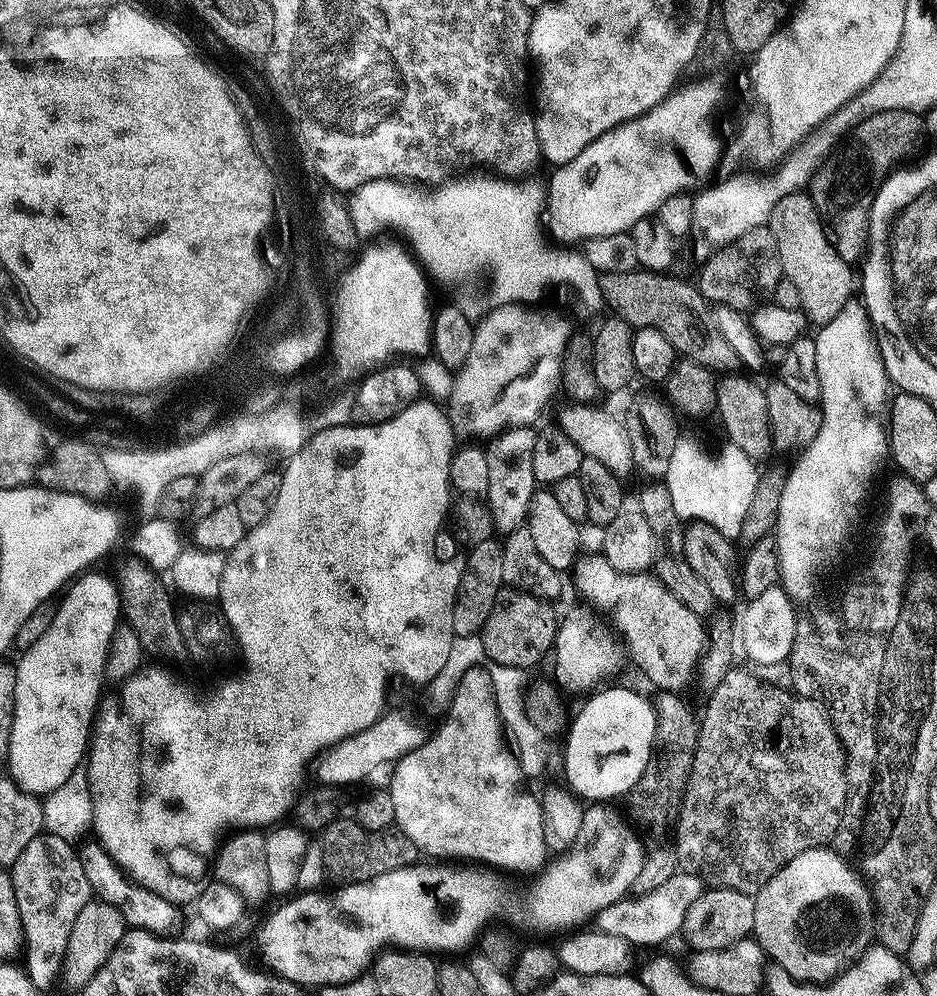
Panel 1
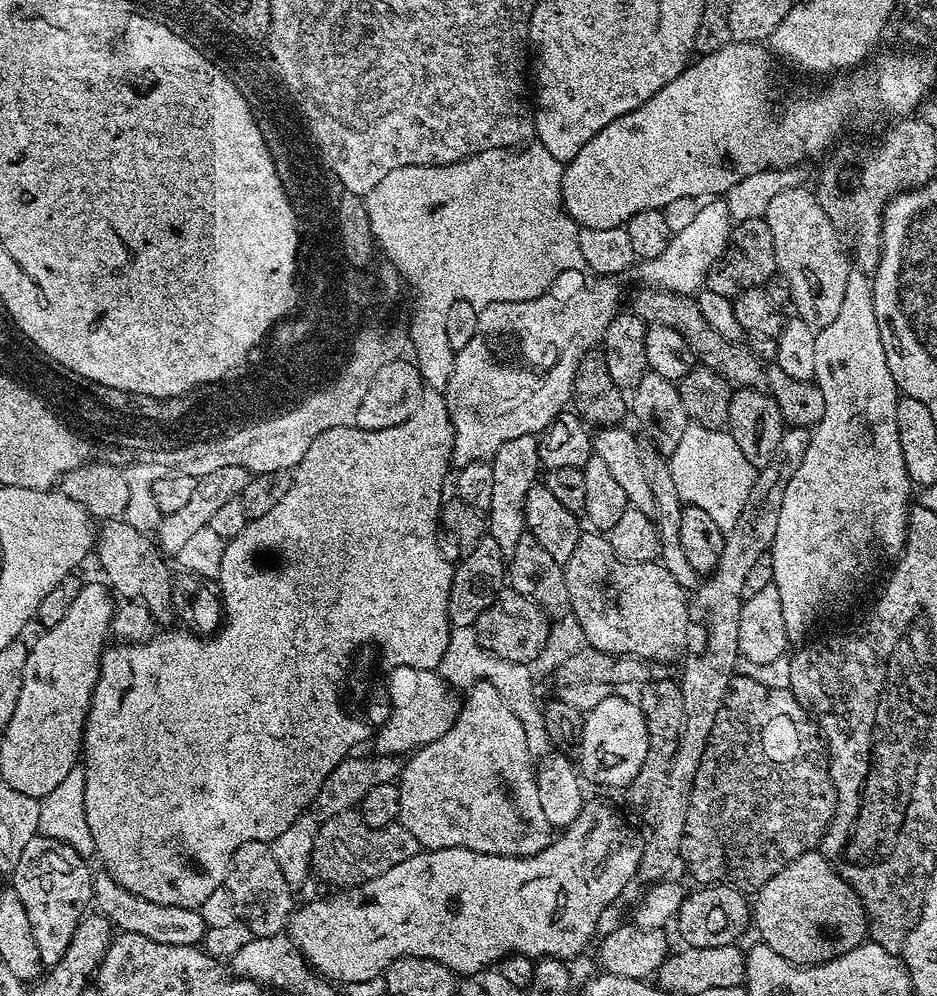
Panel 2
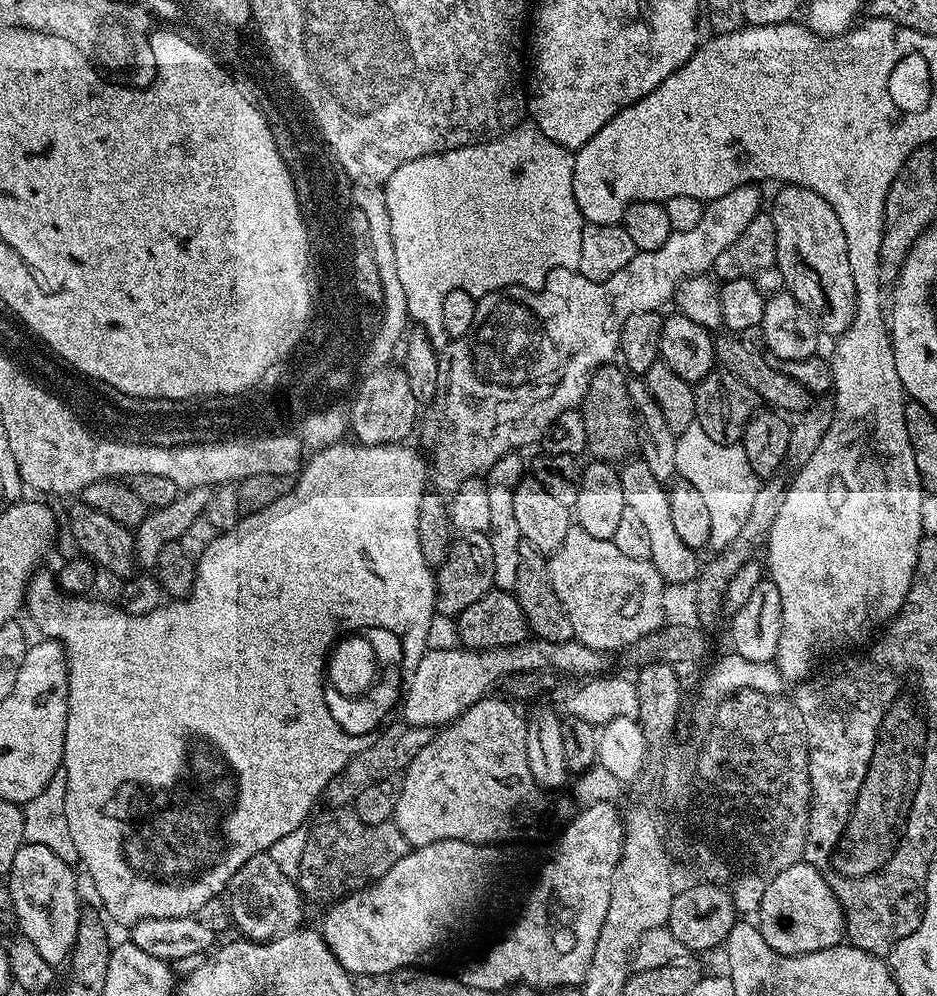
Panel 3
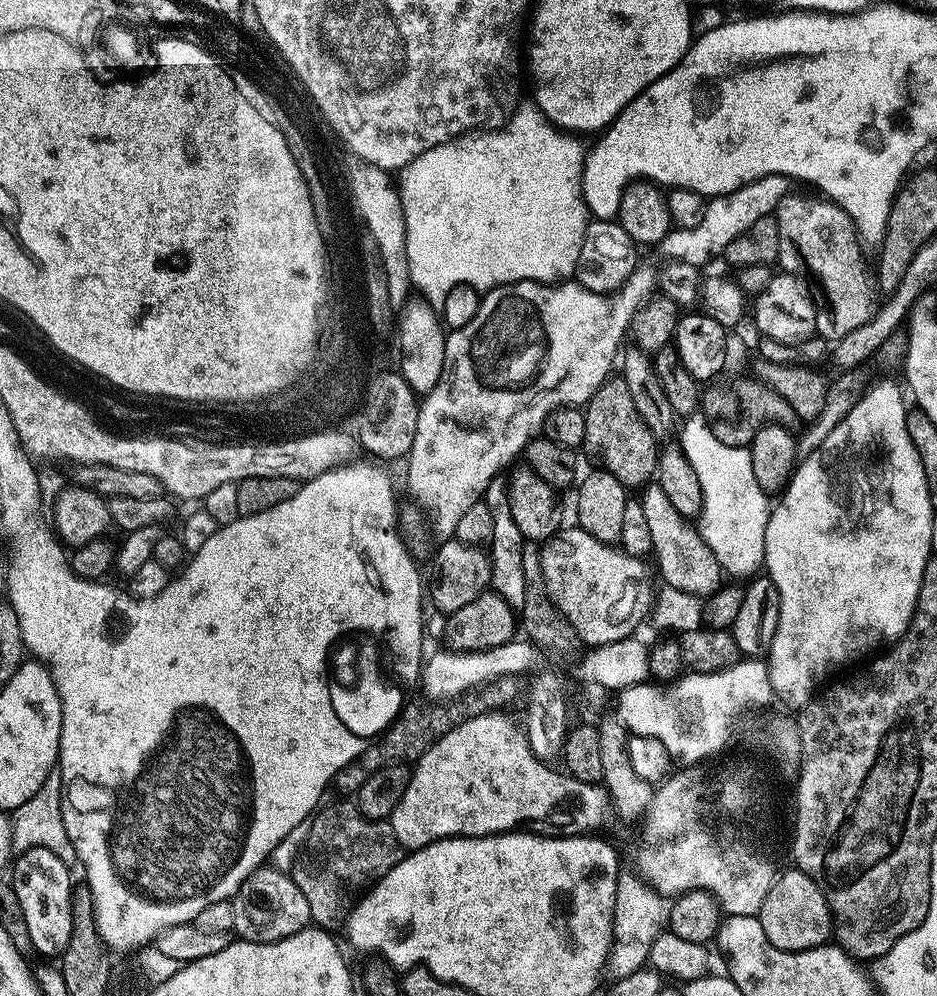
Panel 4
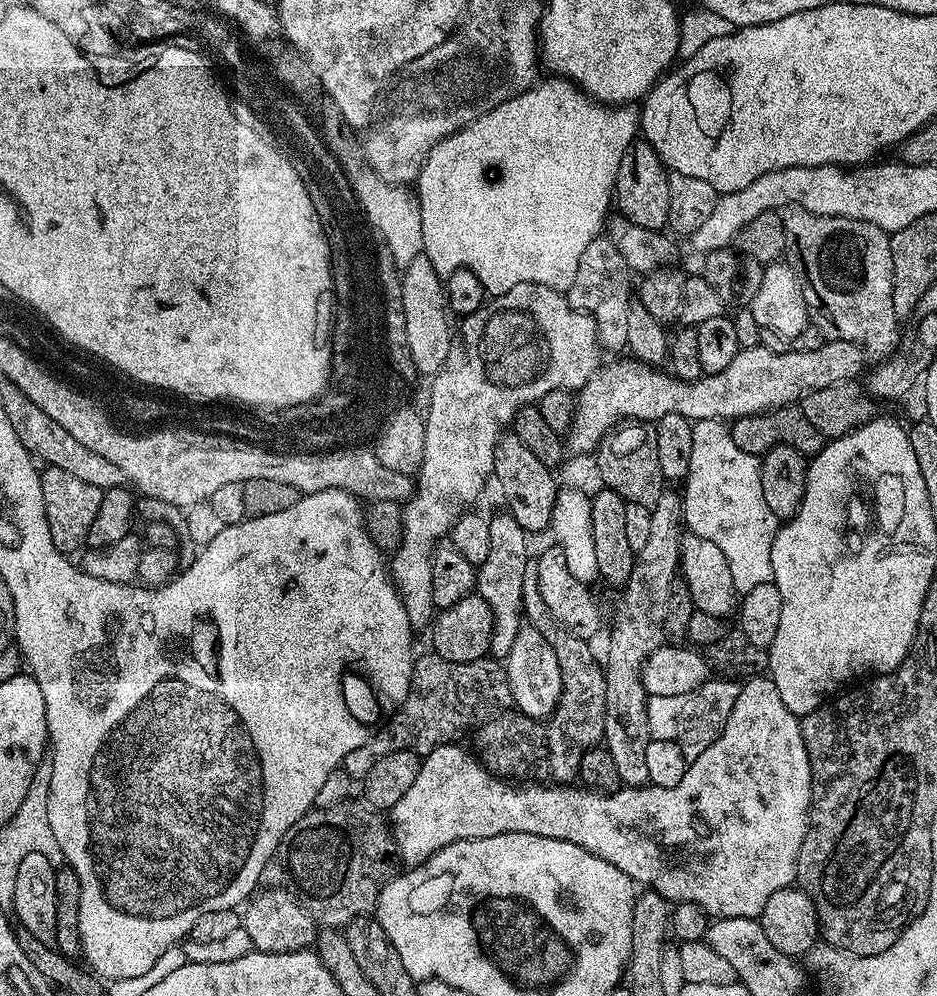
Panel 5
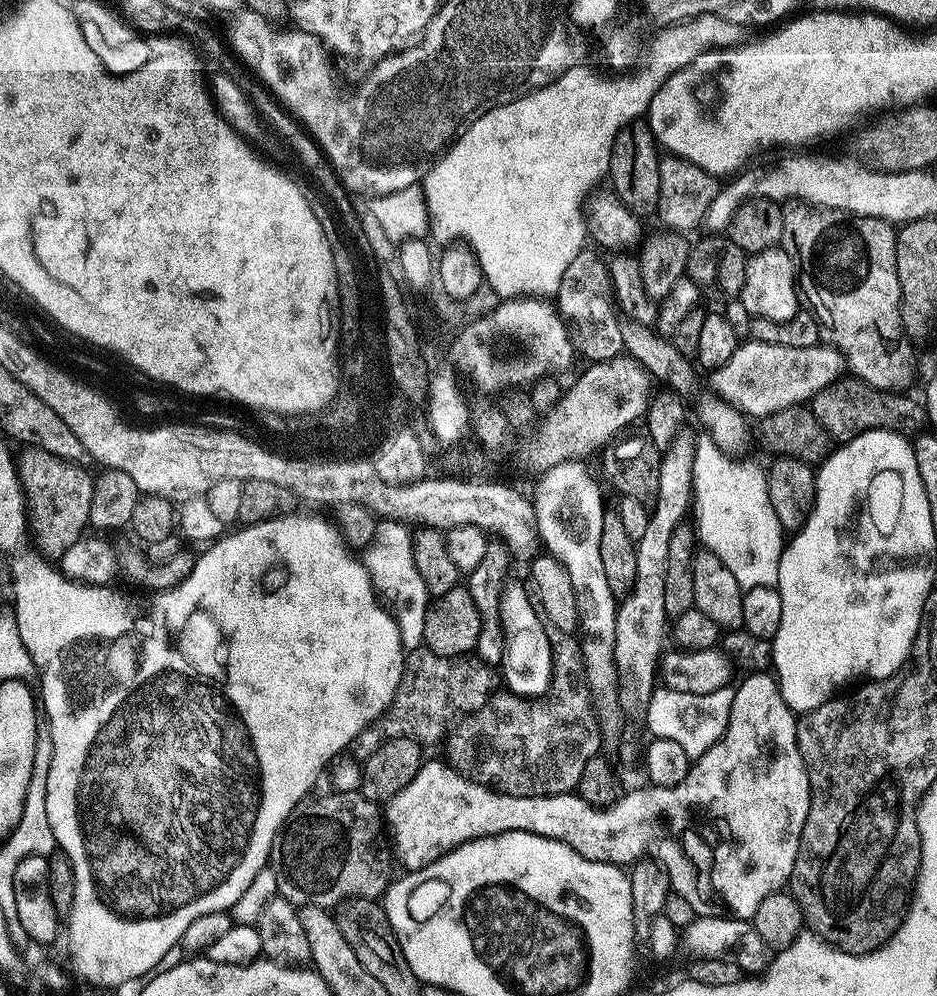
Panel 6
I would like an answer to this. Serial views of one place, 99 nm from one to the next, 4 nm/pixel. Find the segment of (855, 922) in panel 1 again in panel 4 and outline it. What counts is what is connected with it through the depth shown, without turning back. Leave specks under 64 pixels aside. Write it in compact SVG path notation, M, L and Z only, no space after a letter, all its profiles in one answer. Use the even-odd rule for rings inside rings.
M781 871L777 875L774 886L770 886L770 894L766 894L766 902L762 902L758 922L762 930L766 930L766 938L770 938L778 950L805 952L827 945L834 929L832 911L828 908L826 898L806 873L791 871Z

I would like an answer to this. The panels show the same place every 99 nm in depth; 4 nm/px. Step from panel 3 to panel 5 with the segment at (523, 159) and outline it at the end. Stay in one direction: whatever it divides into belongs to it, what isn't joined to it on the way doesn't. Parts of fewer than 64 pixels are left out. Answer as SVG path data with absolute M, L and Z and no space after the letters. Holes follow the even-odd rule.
M540 82L526 88L484 116L479 116L471 126L460 129L458 134L448 134L437 139L424 157L414 180L414 192L418 197L422 252L436 273L451 274L467 270L476 277L479 287L484 287L488 294L499 294L519 284L544 284L547 288L556 288L559 280L563 281L575 268L582 250L586 250L586 246L590 246L597 239L596 231L605 227L604 211L610 208L610 193L614 188L620 143L624 143L624 146L633 143L632 135L637 135L638 132L637 109L632 106L605 106L593 102L567 83L552 83L556 84Z

